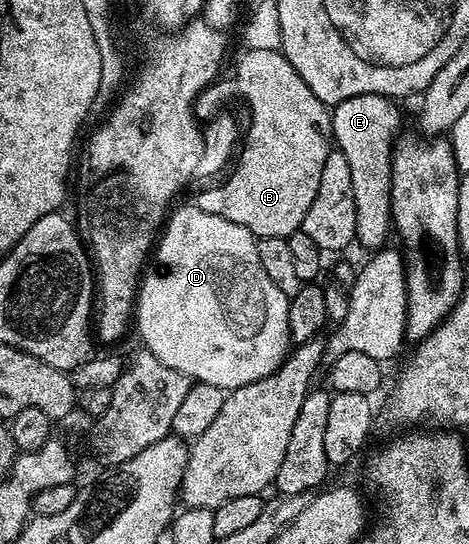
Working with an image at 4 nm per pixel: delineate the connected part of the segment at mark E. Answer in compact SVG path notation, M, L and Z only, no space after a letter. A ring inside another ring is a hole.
M361 94L333 107L330 116L330 132L333 145L348 160L348 169L352 176L352 197L356 199L356 232L357 245L367 246L367 251L374 252L387 245L386 237L392 234L390 217L390 193L392 192L392 158L394 147L399 141L402 130L402 114L398 111L399 103L382 94Z

